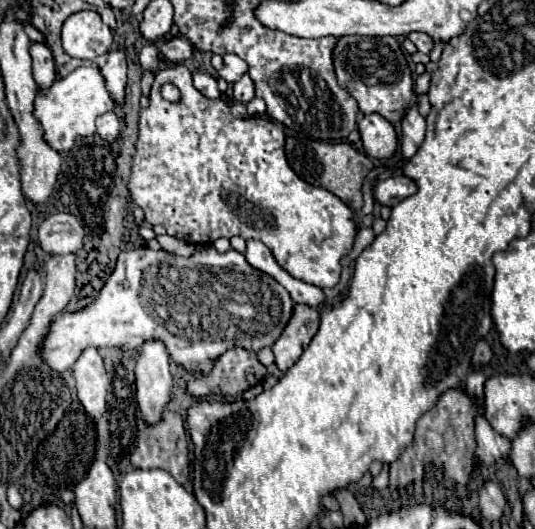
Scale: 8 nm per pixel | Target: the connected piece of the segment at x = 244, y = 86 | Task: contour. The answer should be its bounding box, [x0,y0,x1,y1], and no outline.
[234,75,254,105]

